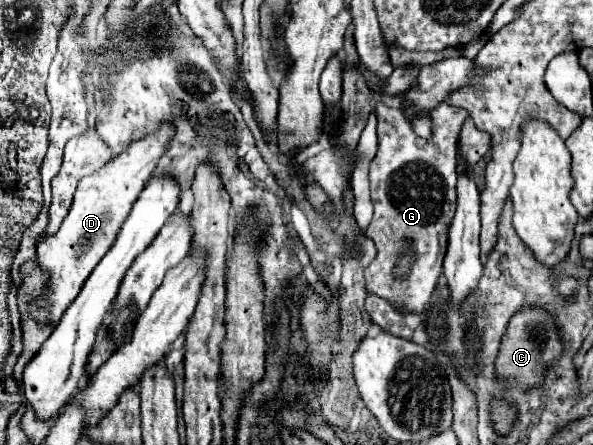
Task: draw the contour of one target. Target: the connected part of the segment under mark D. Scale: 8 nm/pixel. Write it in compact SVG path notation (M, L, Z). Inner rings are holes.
M162 125L158 131L132 143L116 159L108 161L100 171L84 177L78 183L72 207L64 217L64 221L60 223L60 229L54 235L44 237L42 241L36 243L36 255L38 255L36 261L42 273L46 275L46 283L44 283L42 295L28 301L28 311L34 319L42 323L50 323L54 327L58 325L60 317L64 315L64 309L72 305L84 281L90 277L92 269L112 247L122 227L122 221L128 217L132 203L144 189L148 177L152 175L154 167L164 155L172 135L174 135L172 125Z

